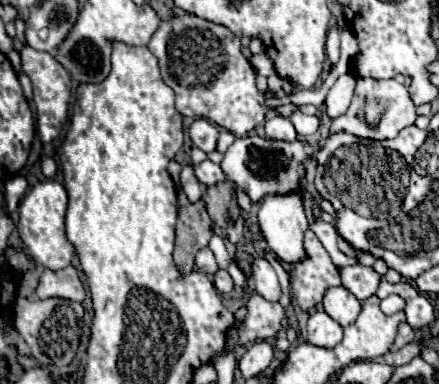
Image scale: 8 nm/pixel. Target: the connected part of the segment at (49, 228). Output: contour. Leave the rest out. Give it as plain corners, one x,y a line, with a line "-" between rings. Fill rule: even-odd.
57,180
35,184
19,204
17,232
31,258
43,268
61,270
69,266
75,256
75,246
65,236
65,212
67,212
67,190

